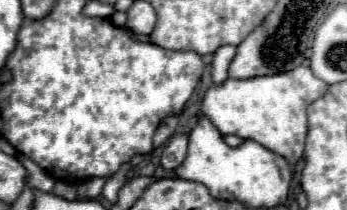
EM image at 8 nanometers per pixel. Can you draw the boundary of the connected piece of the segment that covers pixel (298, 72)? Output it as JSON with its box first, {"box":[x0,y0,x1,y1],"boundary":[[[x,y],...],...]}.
{"box":[201,66,327,164],"boundary":[[[297,66],[291,72],[247,78],[247,80],[225,80],[221,86],[207,90],[201,114],[207,116],[217,130],[225,134],[235,134],[239,138],[249,138],[269,148],[271,152],[283,156],[289,164],[295,164],[303,158],[305,138],[307,138],[307,106],[321,98],[327,90],[327,84],[321,82],[311,68]]]}

